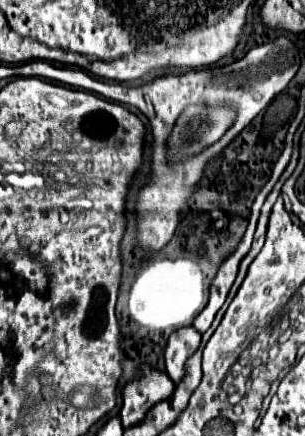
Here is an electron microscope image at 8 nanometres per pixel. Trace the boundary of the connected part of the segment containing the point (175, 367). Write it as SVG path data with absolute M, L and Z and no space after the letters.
M183 327L171 333L165 347L165 369L175 383L183 377L183 365L199 347L199 341L201 333L193 327Z

